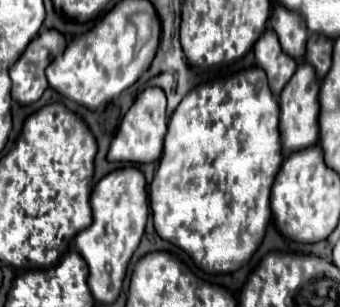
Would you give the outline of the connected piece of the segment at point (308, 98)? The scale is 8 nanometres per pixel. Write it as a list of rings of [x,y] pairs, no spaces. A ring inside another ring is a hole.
[[[300,63],[294,77],[288,81],[288,85],[280,95],[280,137],[282,137],[284,155],[310,147],[318,141],[318,109],[320,109],[318,89],[320,83],[316,81],[314,67],[308,63]]]

